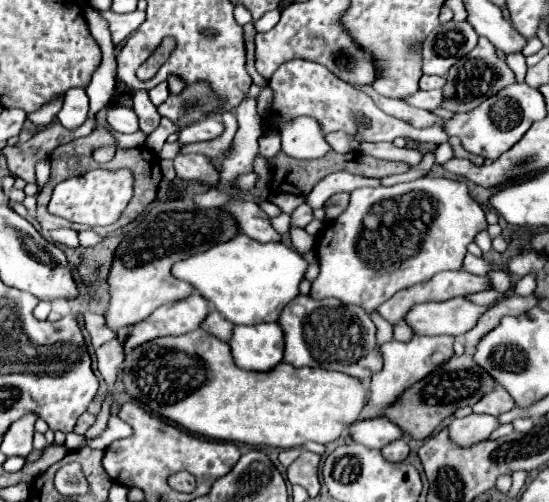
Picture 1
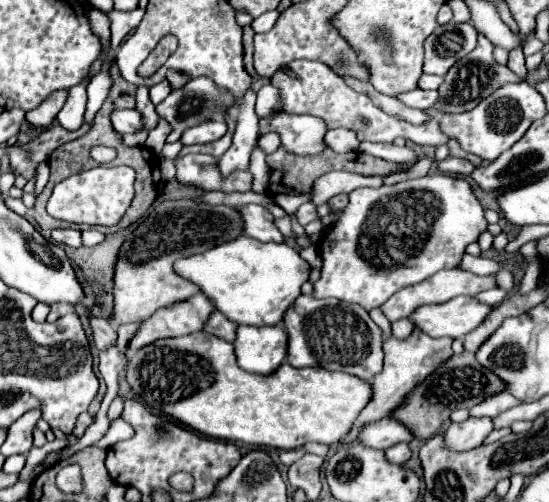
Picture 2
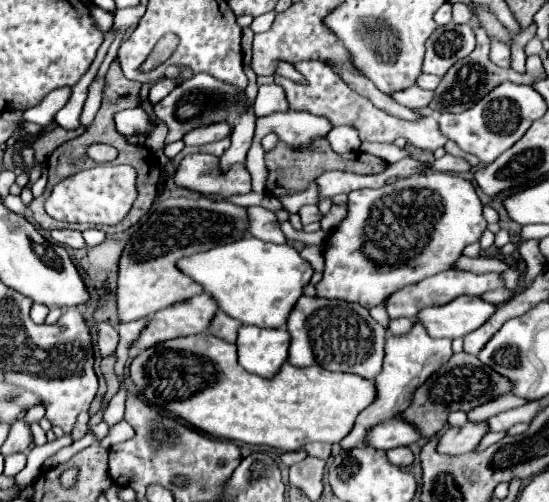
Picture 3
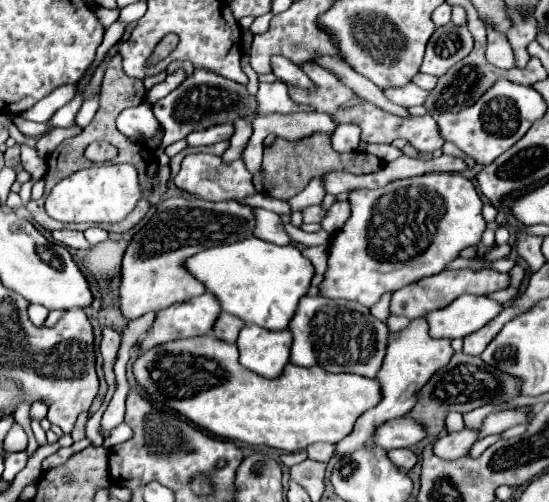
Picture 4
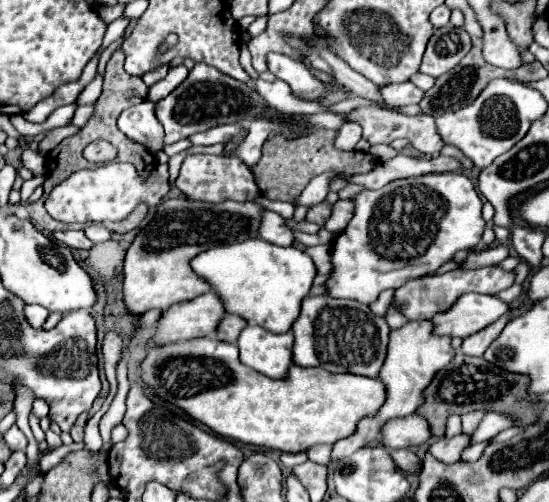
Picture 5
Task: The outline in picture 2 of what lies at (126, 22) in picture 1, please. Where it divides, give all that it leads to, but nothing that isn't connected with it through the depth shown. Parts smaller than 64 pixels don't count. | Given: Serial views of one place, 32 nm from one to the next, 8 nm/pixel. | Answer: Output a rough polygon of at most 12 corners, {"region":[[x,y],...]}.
{"region":[[142,8],[112,10],[112,50],[103,67],[115,59],[126,34],[142,22]]}

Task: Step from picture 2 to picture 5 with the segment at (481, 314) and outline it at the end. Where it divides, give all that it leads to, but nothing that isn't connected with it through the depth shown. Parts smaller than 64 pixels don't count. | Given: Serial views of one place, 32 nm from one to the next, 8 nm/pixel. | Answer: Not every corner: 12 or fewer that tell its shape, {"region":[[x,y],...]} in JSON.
{"region":[[464,294],[432,318],[436,334],[472,336],[512,306],[490,294]]}

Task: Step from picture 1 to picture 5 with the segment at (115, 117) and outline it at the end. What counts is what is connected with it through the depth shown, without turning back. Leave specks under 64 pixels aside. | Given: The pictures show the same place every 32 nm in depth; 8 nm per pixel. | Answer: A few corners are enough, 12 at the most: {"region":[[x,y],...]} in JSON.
{"region":[[156,102],[126,108],[118,128],[156,154],[164,148],[164,128]]}

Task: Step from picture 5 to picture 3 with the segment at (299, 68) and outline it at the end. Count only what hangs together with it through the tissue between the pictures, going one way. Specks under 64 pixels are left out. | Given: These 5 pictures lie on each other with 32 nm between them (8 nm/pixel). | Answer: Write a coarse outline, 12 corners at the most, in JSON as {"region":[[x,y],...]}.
{"region":[[278,62],[274,74],[304,82],[304,76],[296,72],[294,64]]}

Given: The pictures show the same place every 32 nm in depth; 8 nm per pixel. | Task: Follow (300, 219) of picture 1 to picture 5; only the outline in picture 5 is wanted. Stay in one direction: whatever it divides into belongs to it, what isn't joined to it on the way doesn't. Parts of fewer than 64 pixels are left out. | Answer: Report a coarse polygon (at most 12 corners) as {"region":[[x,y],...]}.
{"region":[[324,200],[308,210],[306,220],[324,226],[332,204]]}

